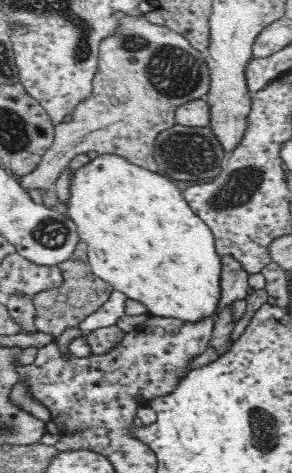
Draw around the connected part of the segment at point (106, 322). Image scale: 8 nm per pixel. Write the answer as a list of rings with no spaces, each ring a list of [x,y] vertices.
[[[113,291],[107,302],[96,312],[89,314],[77,328],[81,336],[86,337],[97,329],[112,327],[118,324],[119,320],[127,315],[125,313],[125,302],[128,296],[121,291]]]

